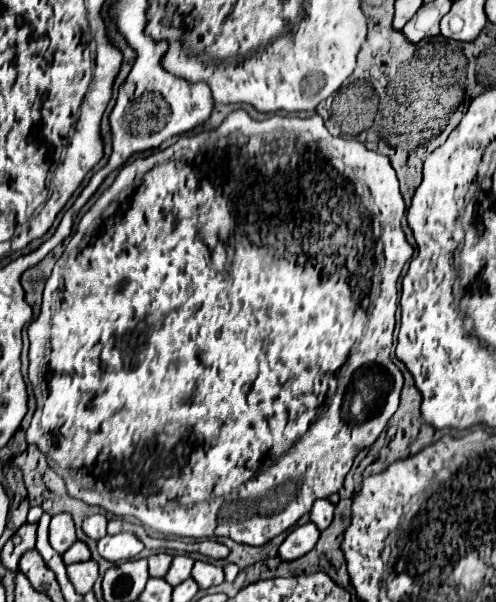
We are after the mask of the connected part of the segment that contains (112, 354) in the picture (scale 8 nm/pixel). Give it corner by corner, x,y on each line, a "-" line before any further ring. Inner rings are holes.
240,108
238,112
228,114
228,118
216,130
210,130
210,132
204,130
204,132
198,132
198,134
192,134
192,136
182,136
176,144
168,146
166,150
158,150
158,152
154,152
146,158
138,158
130,164
124,164
120,168
114,184
100,194
100,198
82,216
82,220
78,224
78,230
76,230
74,236
86,236
88,234
88,236
92,236
92,240
88,240
88,244
68,244
66,246
62,258
56,262
56,266
50,274
52,284
46,284
46,288
44,288
40,316
28,326
28,338
32,340
30,342
30,372
28,372
28,378
32,382
32,388
36,390
36,398
40,398
42,404
40,404
40,408
36,406
32,424
26,430
26,440
30,444
36,444
46,454
50,468
56,470
56,474
66,482
68,494
72,498
78,498
86,504
100,506
106,512
112,512
116,516
134,516
142,524
150,526
156,532
174,534
174,536
190,536
190,538
228,536
228,538
232,538
240,544
248,544
248,546
262,546
264,542
282,534
284,530
294,526
304,514
308,514
312,510
314,500
328,498
330,494
336,494
342,488
344,478
346,478
346,474
352,466
352,460
354,460
356,452
360,448
366,448
366,446
374,444
376,438
380,436
380,432
386,428
390,416
398,410
398,398
400,398
400,390
402,390
402,384
404,384
404,376
390,358
392,332
394,332
394,312
396,312
396,302
398,302
396,282
400,278
400,272
402,272
404,264
412,258
412,252
414,252
412,246
408,244
406,236
404,236
404,230
402,230
404,212
406,212
404,198
400,194
398,178
396,178
396,172
390,164
390,158
384,156
384,154
368,150
362,142
342,140
342,138
332,136
324,126
322,116
317,114
306,118
300,118
297,115
284,117
281,114
274,114
265,120
258,121
252,120
248,116
248,112
-
246,142
248,142
248,174
246,174

